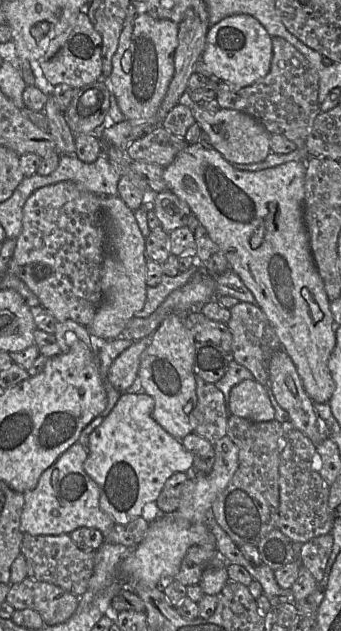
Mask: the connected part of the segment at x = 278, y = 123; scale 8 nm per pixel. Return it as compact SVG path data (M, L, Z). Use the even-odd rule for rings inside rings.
M272 37L272 51L270 70L262 80L247 87L218 82L215 99L221 108L251 115L270 135L283 135L295 142L297 147L303 147L313 122L321 113L318 72L302 53L281 37Z

